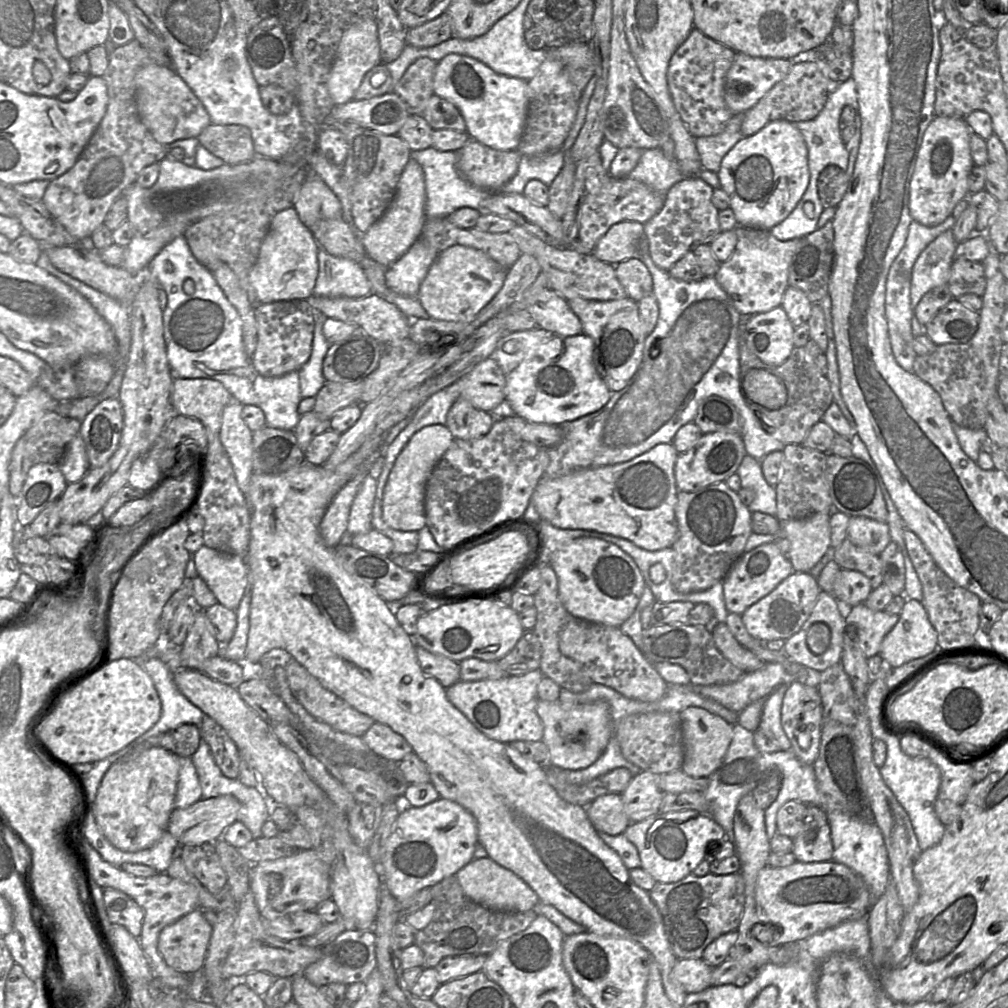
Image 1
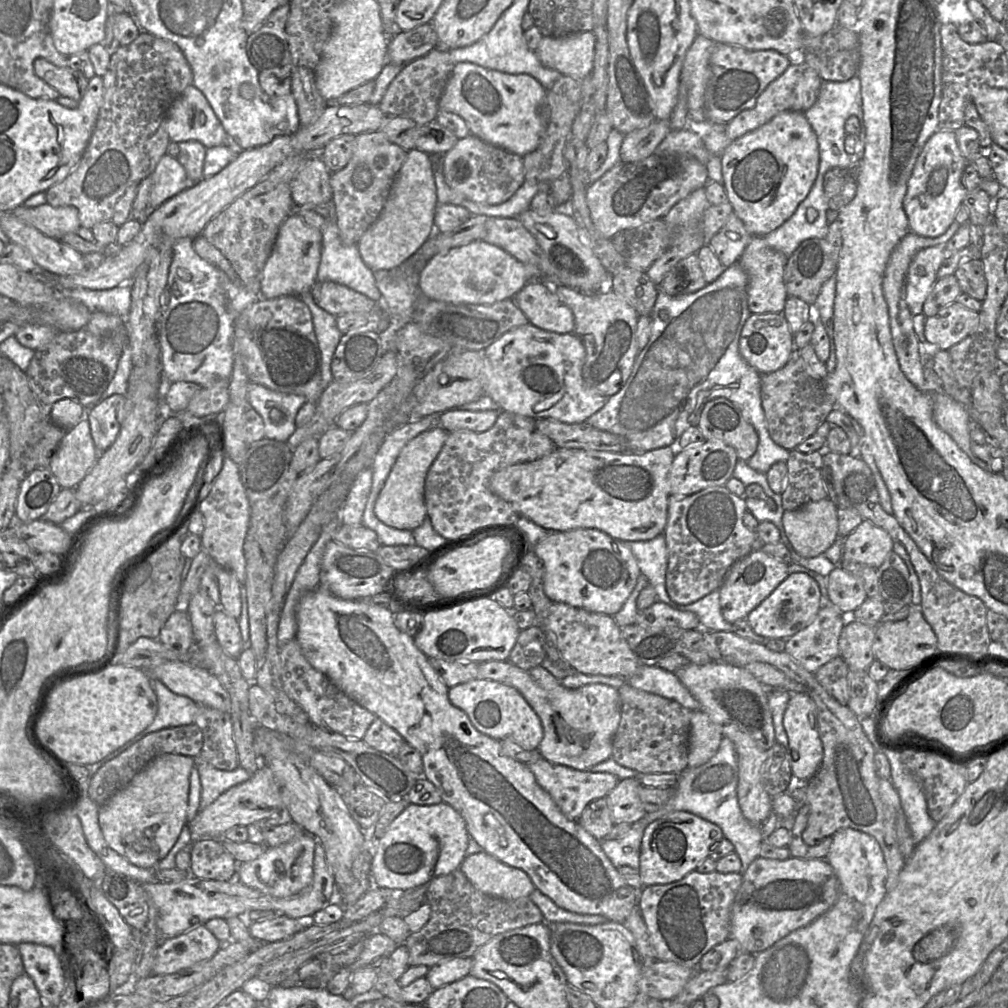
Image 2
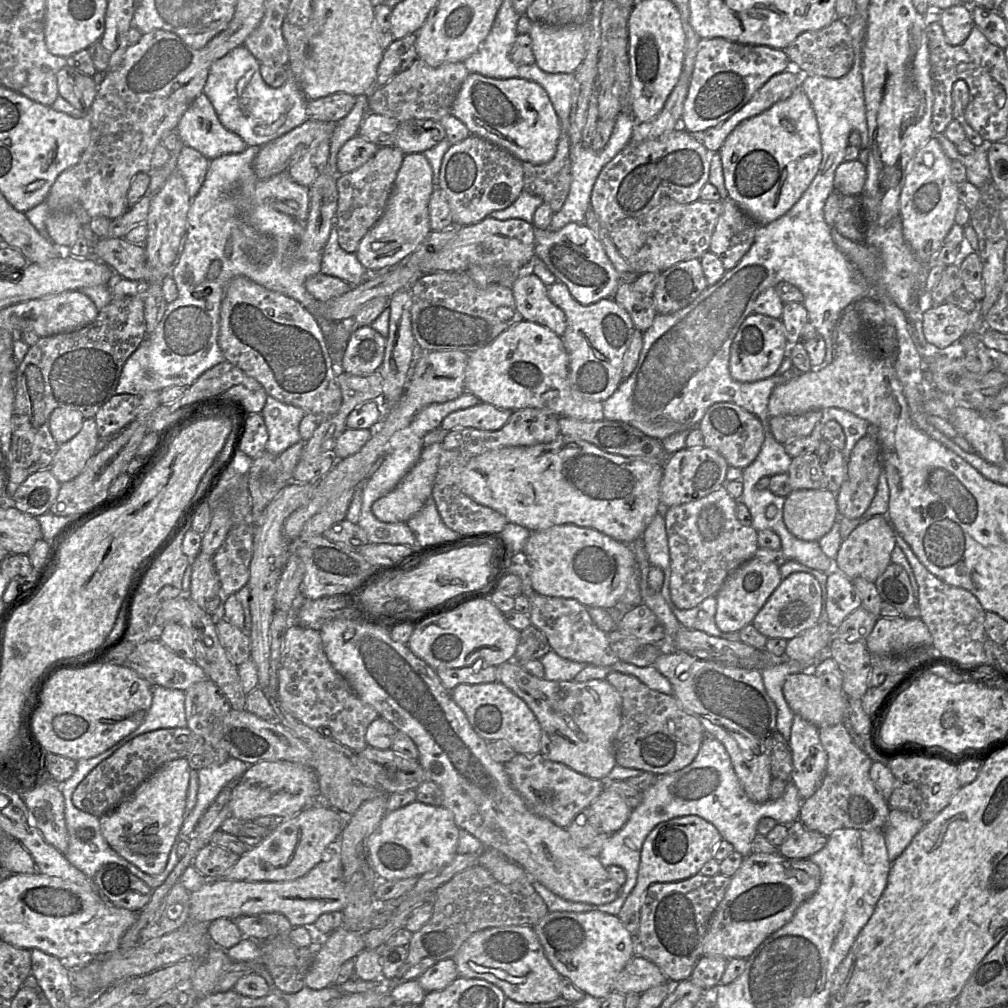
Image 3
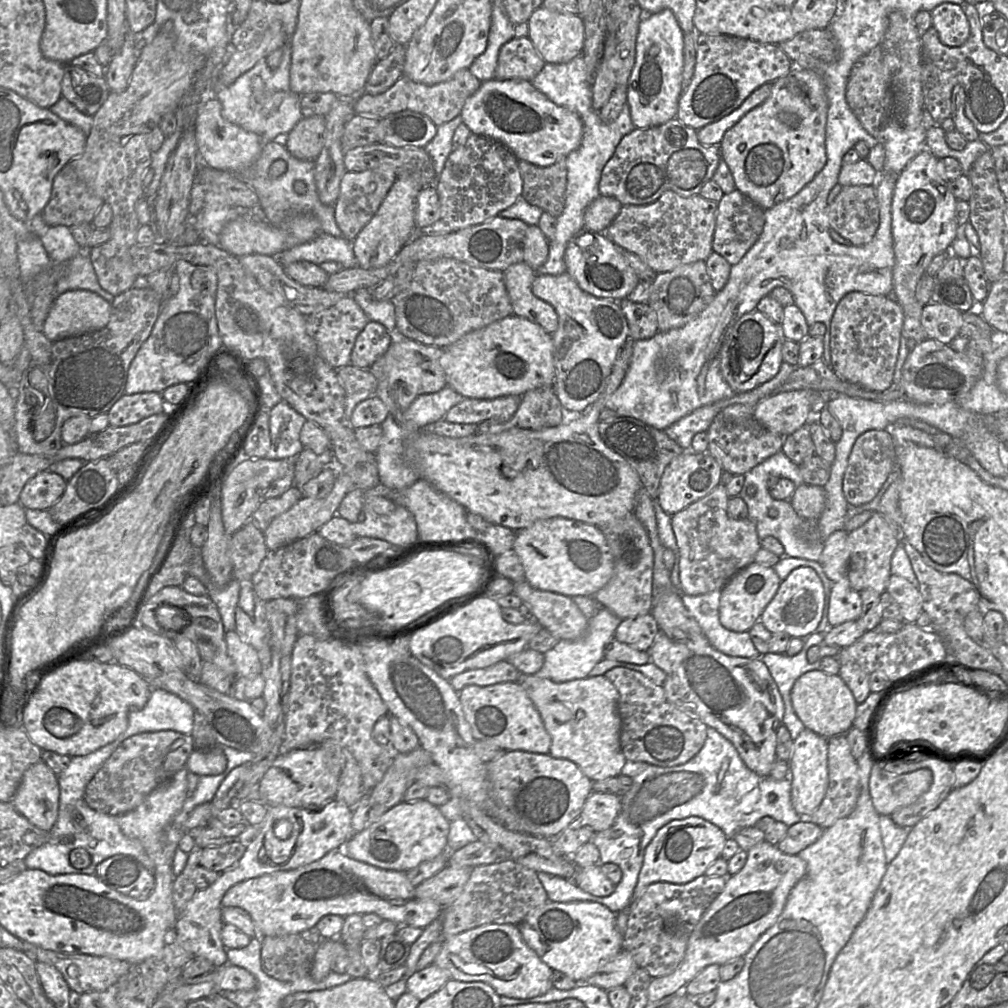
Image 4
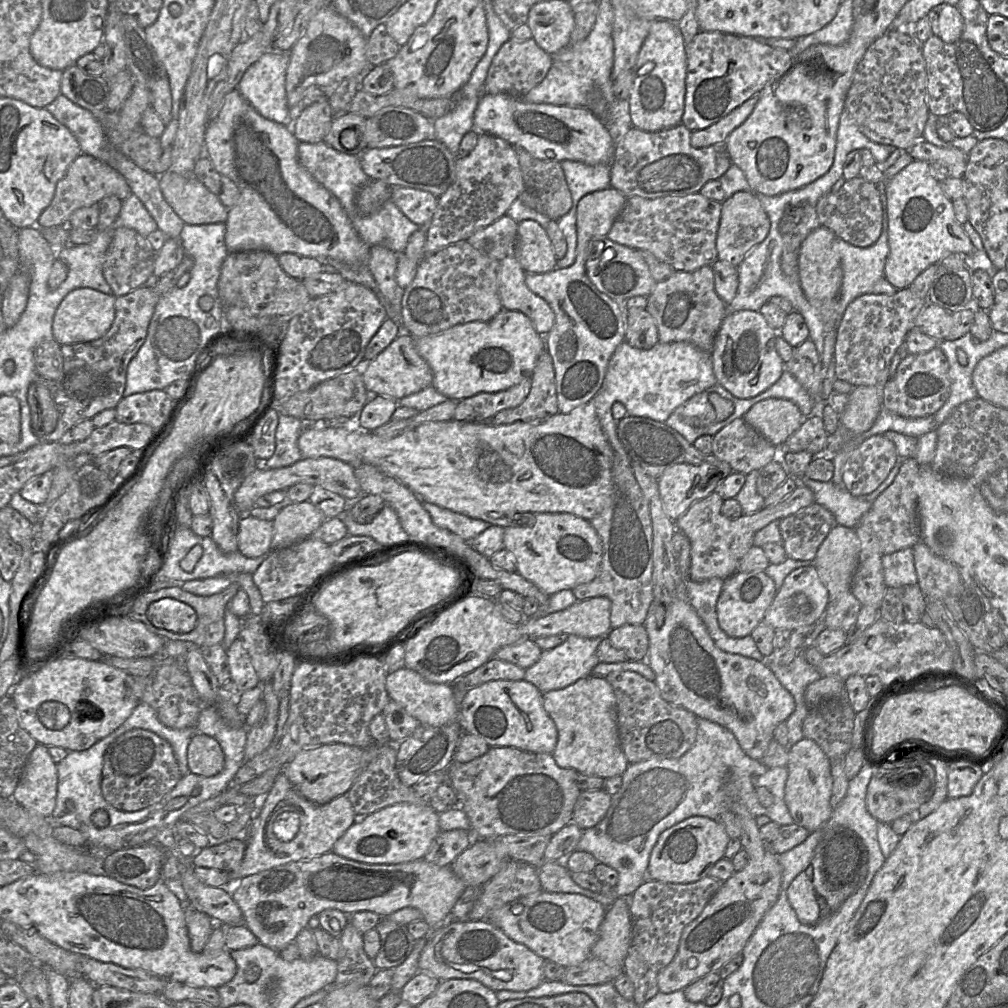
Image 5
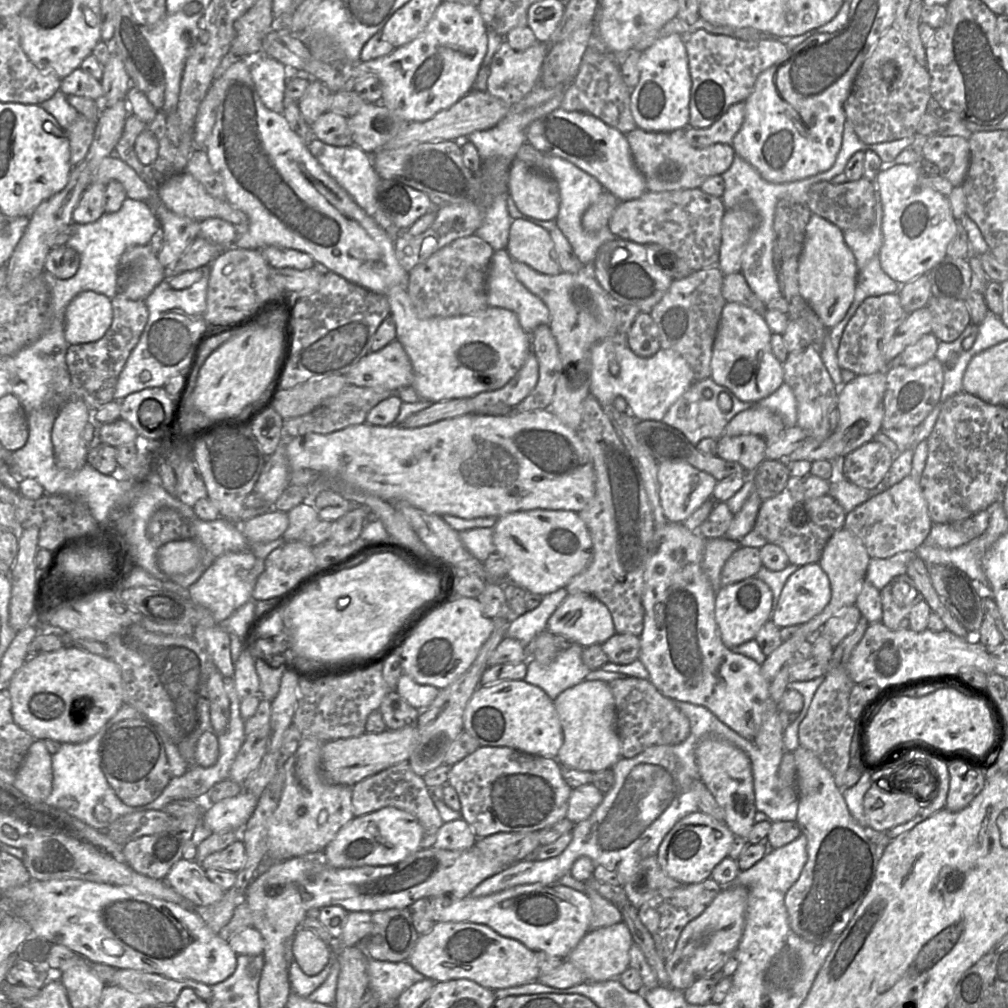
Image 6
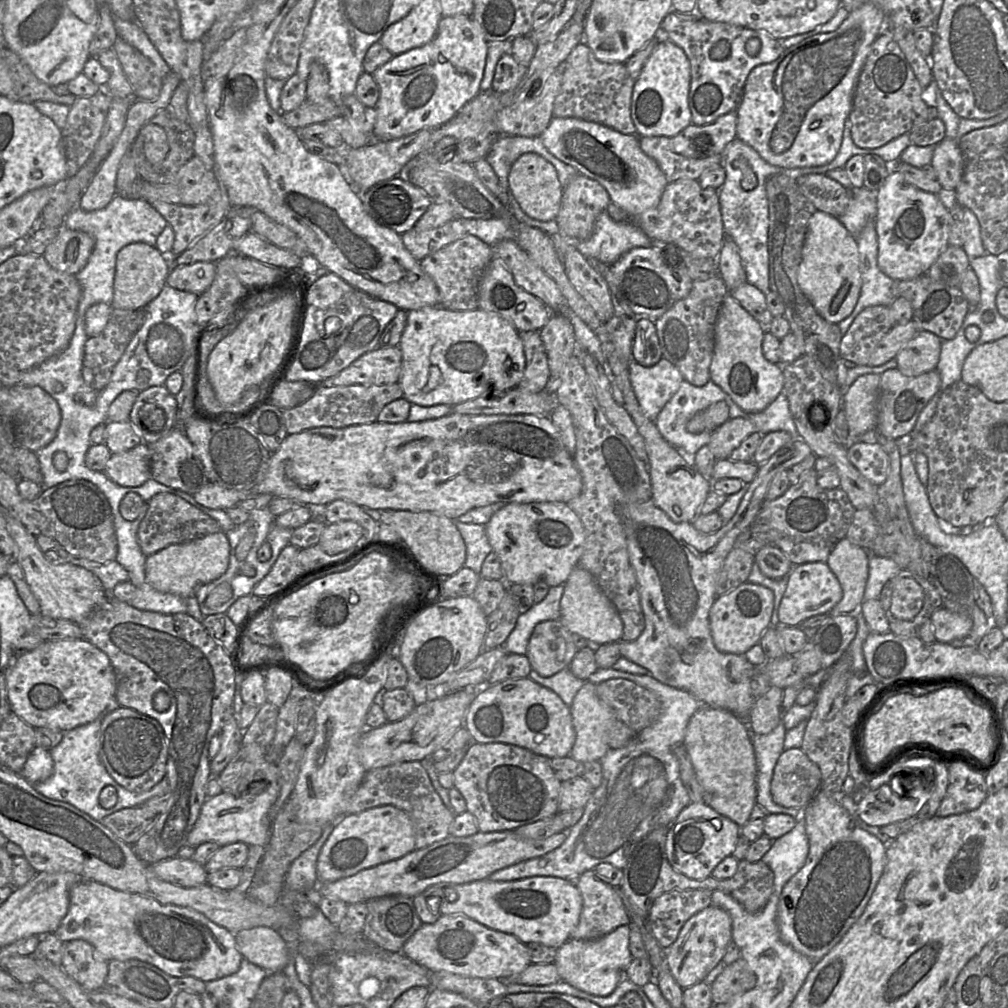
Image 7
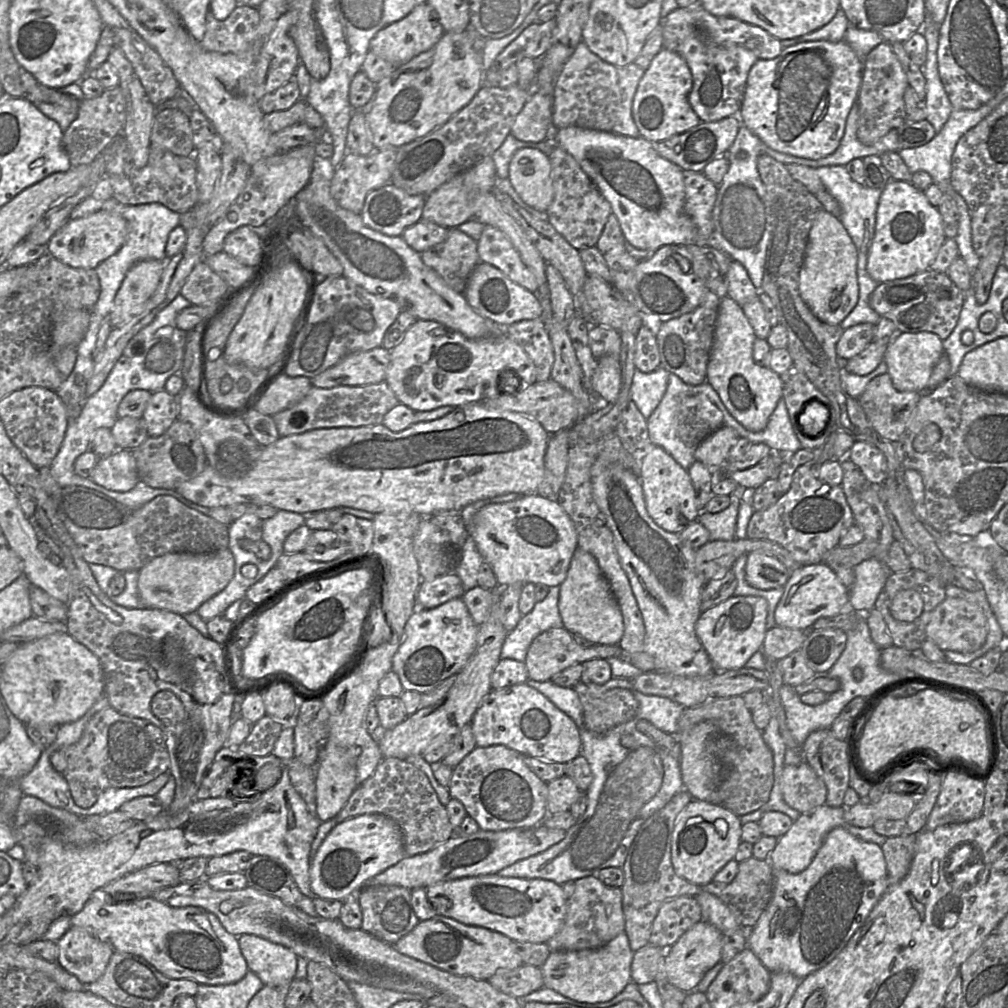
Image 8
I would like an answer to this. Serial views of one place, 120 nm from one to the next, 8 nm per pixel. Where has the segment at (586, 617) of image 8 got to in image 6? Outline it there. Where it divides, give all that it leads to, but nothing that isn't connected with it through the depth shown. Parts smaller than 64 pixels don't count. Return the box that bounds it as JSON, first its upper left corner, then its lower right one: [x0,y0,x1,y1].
[545,593,616,647]

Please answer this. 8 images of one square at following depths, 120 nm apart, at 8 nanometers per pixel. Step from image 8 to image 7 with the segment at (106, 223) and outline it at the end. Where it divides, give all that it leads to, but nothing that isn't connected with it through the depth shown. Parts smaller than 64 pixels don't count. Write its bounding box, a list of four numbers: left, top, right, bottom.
[42,228,95,275]

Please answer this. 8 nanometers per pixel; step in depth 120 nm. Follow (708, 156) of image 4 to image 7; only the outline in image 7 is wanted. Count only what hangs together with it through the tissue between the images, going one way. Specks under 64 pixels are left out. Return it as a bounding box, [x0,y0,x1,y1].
[639,136,722,183]

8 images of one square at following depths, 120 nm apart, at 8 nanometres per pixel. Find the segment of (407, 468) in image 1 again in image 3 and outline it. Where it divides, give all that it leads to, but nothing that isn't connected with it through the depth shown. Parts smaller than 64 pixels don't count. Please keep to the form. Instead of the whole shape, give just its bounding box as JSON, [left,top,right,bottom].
[372,442,441,523]

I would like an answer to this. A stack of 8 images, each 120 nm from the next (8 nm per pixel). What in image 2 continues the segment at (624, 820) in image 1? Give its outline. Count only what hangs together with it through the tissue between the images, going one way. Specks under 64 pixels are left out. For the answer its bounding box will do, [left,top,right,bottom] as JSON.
[577,797,615,841]

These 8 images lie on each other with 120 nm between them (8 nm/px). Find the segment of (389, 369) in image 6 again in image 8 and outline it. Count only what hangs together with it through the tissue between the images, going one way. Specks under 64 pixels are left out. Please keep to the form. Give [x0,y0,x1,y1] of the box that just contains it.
[311,346,390,388]

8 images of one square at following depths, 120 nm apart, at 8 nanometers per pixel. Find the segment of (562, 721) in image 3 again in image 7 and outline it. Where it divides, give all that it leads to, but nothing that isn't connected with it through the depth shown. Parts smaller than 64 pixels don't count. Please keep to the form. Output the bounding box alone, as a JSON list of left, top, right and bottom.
[570,681,612,764]

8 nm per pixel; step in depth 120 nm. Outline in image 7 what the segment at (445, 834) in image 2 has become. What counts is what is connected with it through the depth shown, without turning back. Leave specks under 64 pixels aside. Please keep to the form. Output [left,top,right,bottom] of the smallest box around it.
[316,806,415,883]

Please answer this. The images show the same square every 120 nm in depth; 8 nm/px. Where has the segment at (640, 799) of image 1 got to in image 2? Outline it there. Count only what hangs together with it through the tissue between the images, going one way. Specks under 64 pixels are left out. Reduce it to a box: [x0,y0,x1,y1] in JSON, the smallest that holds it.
[606,778,647,825]

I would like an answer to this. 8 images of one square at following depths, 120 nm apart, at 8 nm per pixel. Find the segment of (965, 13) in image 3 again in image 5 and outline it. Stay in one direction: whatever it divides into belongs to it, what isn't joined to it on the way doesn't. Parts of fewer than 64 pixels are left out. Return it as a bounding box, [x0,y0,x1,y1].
[927,4,963,43]

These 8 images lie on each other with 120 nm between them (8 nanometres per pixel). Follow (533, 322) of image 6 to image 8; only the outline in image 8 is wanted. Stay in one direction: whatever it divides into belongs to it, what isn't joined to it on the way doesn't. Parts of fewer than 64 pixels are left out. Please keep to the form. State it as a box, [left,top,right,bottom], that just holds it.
[464,261,543,327]

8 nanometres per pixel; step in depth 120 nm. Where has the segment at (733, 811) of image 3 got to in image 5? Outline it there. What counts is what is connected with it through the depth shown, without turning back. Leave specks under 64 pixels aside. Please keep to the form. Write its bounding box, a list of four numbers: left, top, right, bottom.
[577,719,794,908]

